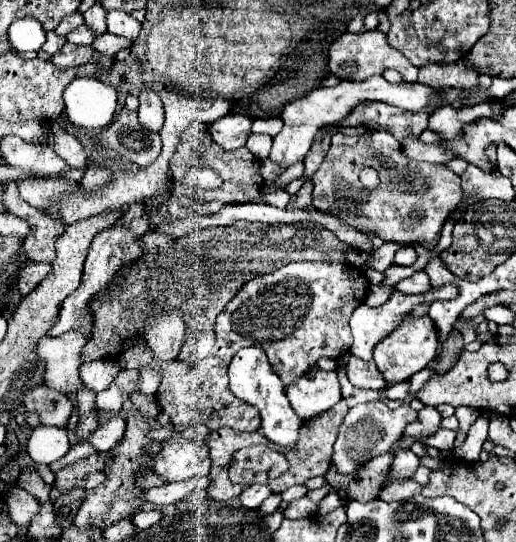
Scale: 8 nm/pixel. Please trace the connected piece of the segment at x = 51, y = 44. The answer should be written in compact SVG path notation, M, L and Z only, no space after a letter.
M51 30L51 32L47 32L47 40L45 40L45 44L41 46L41 50L45 50L47 54L55 54L55 52L59 52L59 48L61 48L65 42L67 42L65 36L59 36L59 34L55 34L55 32Z

